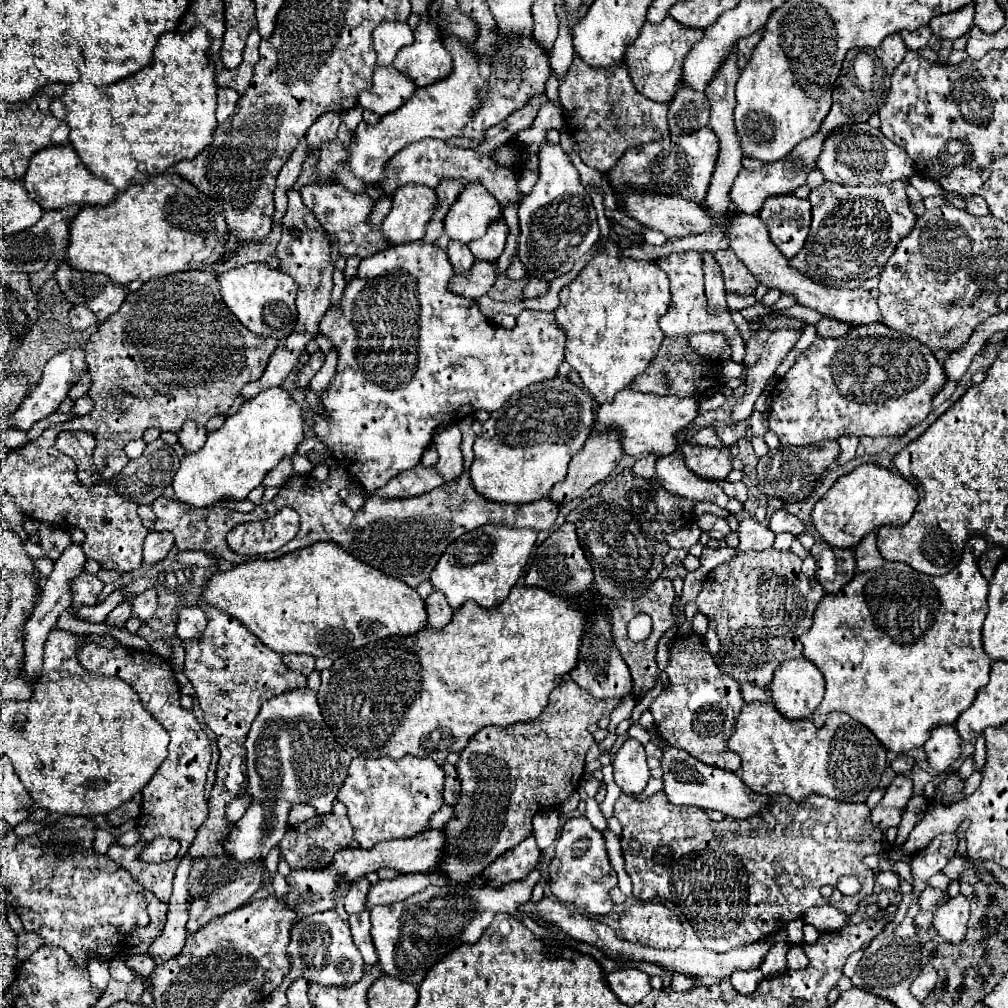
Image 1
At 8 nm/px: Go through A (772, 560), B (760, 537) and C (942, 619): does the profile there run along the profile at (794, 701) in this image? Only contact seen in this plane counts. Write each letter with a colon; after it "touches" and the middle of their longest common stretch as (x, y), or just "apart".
A: touches (779, 666)
B: apart
C: touches (824, 682)

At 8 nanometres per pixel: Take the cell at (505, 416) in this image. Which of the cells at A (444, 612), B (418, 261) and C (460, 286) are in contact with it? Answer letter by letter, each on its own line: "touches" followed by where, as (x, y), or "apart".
A: apart
B: touches (522, 390)
C: apart

